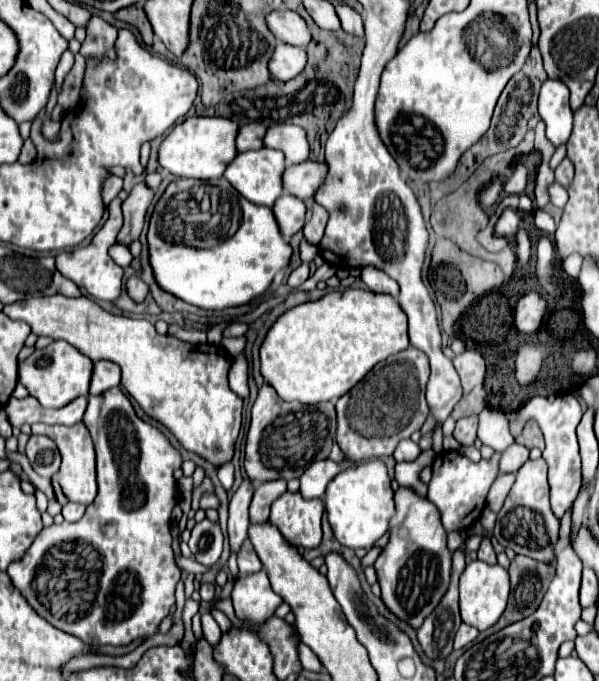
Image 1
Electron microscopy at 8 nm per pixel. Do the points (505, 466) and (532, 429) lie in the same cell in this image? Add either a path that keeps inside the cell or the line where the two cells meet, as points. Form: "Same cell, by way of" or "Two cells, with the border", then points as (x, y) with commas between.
Two cells, with the border (516, 441), (524, 445), (524, 447), (527, 447), (527, 449), (529, 450)

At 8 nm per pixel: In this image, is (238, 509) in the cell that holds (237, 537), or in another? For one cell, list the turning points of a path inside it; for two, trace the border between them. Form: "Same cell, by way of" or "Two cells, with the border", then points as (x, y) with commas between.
Same cell, by way of (238, 537)

